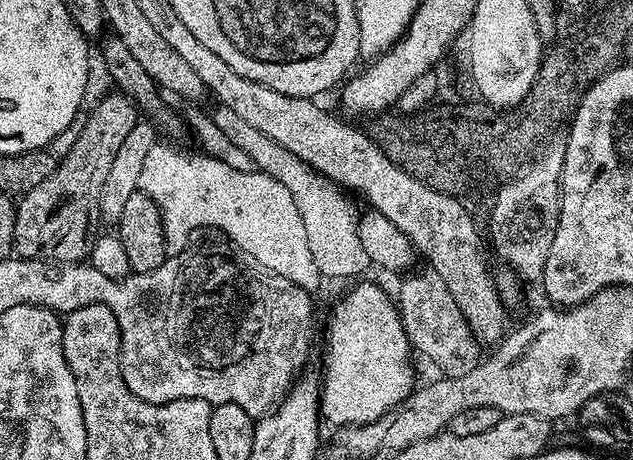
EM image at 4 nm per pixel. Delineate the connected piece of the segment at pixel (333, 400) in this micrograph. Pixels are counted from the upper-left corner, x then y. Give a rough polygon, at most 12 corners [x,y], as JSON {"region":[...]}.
{"region":[[359,281],[326,330],[320,414],[365,426],[416,389],[397,303]]}

